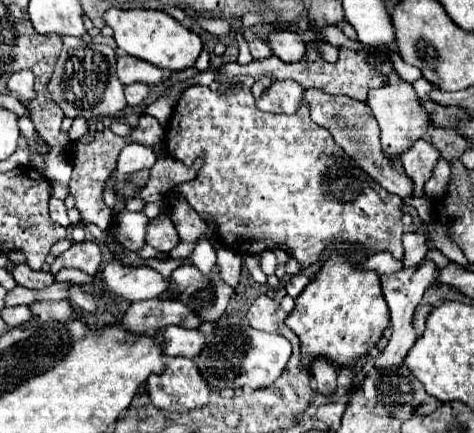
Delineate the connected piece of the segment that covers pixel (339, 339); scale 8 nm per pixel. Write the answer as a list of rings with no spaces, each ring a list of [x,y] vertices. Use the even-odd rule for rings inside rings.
[[[333,255],[319,271],[315,281],[303,289],[295,309],[285,323],[301,341],[301,365],[309,369],[311,361],[321,357],[337,367],[353,367],[381,339],[389,325],[389,309],[381,295],[381,281],[375,271],[359,271],[347,257]]]

